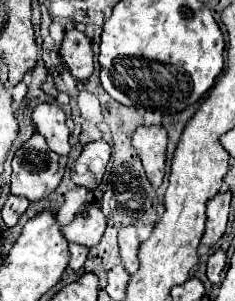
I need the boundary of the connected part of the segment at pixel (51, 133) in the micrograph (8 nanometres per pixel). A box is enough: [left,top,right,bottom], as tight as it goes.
[33,104,69,154]

